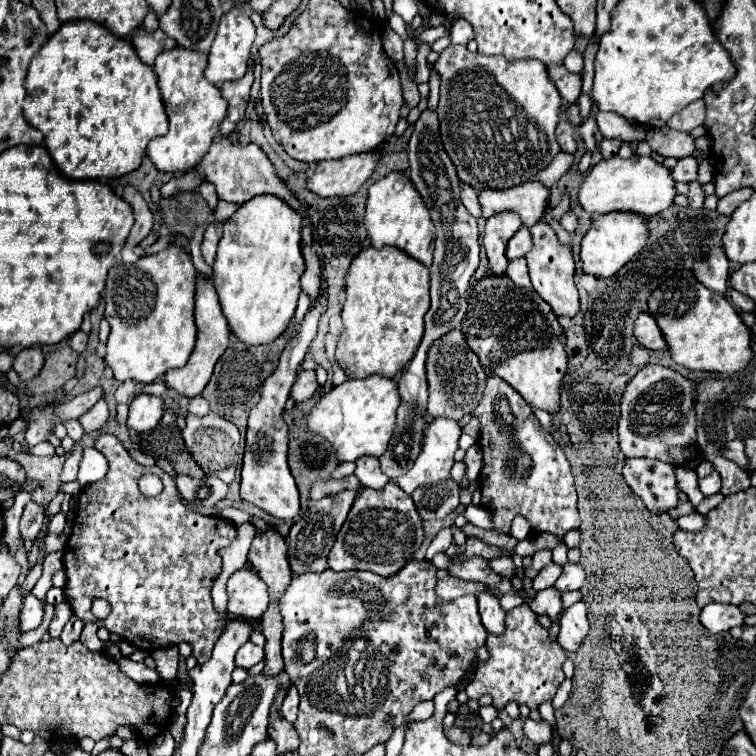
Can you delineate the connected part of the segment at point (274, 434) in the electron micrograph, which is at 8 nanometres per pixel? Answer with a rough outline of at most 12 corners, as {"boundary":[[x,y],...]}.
{"boundary":[[325,302],[309,308],[249,412],[241,498],[301,512],[281,414]]}

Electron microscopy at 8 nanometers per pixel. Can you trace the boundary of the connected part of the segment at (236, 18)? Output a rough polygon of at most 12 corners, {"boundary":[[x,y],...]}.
{"boundary":[[239,6],[223,14],[205,78],[241,80],[255,26]]}

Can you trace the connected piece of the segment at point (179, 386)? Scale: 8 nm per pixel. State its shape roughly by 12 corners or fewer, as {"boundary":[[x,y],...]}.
{"boundary":[[197,278],[197,344],[163,374],[167,390],[199,396],[229,344],[213,284]]}

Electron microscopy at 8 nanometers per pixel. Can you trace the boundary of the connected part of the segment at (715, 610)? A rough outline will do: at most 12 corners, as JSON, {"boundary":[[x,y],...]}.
{"boundary":[[709,604],[701,624],[711,632],[727,632],[745,622],[739,606]]}

